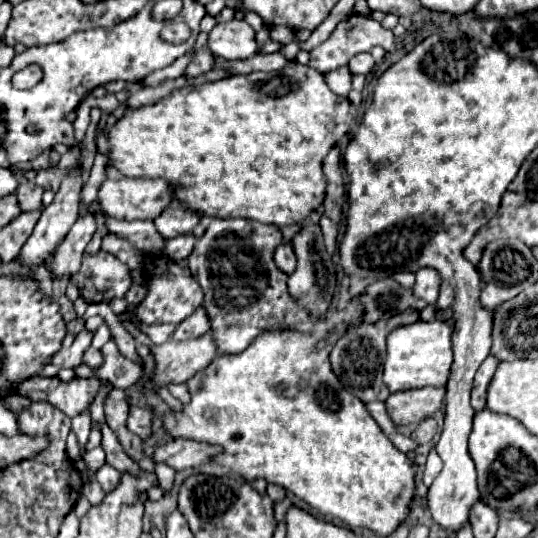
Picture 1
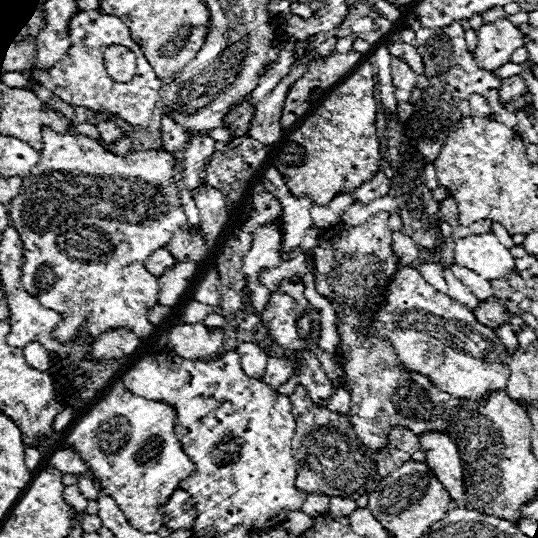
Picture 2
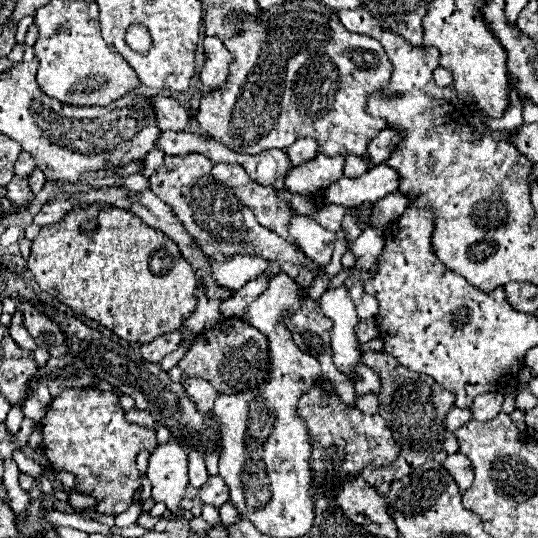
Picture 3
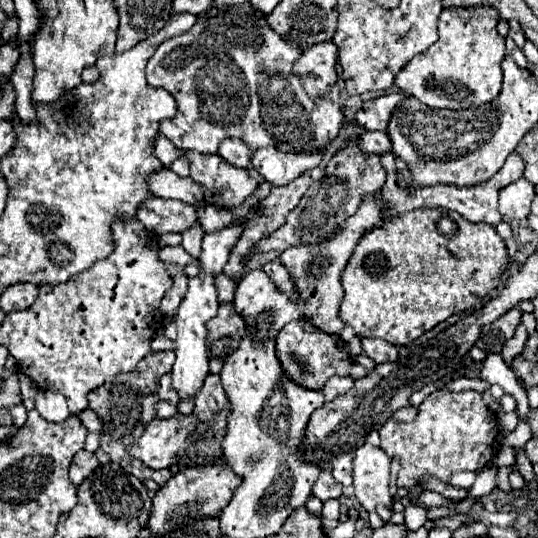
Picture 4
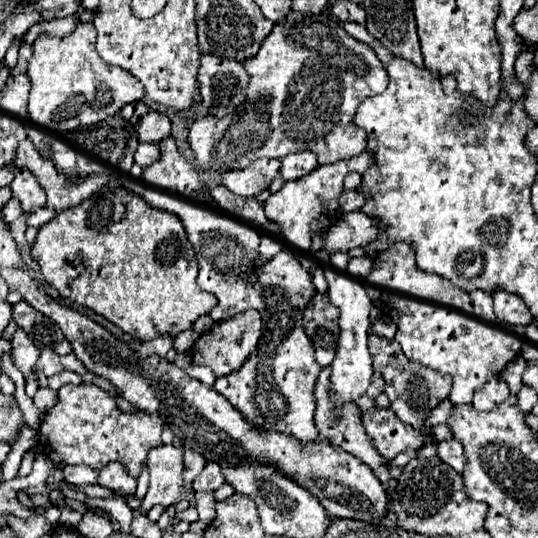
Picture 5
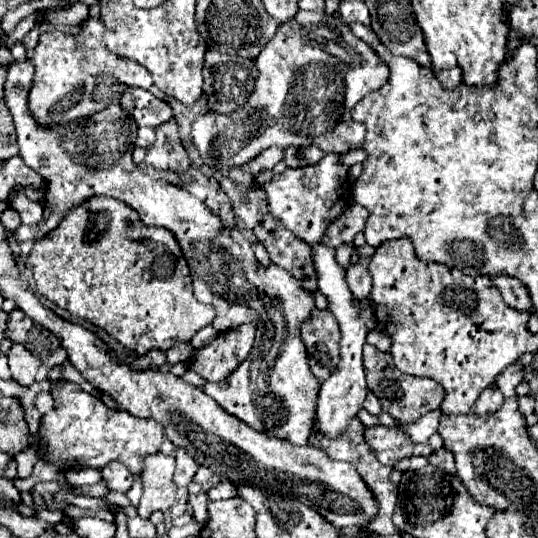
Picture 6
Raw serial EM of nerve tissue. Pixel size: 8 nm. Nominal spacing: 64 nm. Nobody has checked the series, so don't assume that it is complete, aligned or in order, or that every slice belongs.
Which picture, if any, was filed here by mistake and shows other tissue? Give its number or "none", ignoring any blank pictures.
1

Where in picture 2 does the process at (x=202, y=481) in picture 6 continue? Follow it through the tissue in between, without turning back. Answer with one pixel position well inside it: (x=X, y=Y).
(x=491, y=315)

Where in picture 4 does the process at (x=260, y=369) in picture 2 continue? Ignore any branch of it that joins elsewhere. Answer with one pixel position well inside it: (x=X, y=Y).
(x=168, y=304)

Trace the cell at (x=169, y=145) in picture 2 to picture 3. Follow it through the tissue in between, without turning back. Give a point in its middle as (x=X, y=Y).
(x=171, y=116)

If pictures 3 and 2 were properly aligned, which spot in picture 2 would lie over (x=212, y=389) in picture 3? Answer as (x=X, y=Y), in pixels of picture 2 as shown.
(x=392, y=260)

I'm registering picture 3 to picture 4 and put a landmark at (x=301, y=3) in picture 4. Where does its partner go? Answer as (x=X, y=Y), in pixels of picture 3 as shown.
(x=236, y=3)

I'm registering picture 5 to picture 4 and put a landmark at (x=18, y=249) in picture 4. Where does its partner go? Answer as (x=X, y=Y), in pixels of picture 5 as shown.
(x=516, y=258)

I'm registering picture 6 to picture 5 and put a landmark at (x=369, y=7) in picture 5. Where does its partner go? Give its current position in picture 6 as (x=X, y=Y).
(x=371, y=2)

